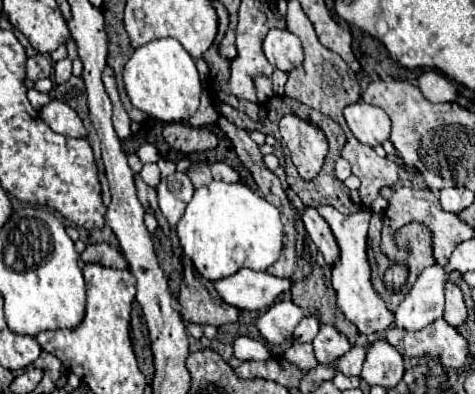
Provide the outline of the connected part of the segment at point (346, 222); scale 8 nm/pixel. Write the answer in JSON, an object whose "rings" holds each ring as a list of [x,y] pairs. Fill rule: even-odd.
{"rings":[[[321,205],[321,207],[317,207],[317,211],[333,229],[333,235],[335,235],[339,249],[341,249],[339,263],[331,269],[331,275],[333,275],[331,283],[333,283],[333,289],[337,291],[339,309],[345,313],[345,317],[351,323],[357,325],[359,333],[363,333],[363,335],[371,335],[371,333],[379,333],[379,331],[389,329],[393,325],[393,313],[387,307],[387,303],[383,301],[383,297],[373,289],[369,261],[367,261],[365,241],[367,241],[367,227],[371,221],[371,211],[361,209],[359,213],[353,213],[353,215],[341,215],[337,209],[333,209],[329,205]]]}

